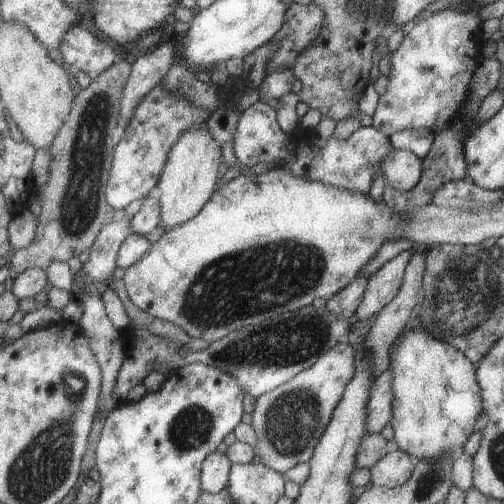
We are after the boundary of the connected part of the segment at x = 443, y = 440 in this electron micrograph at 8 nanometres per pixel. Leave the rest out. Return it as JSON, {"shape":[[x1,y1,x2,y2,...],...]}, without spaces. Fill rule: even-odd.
{"shape":[[416,311,414,316,405,322,405,328,396,338,397,344,391,354,388,368,393,378,391,380,392,415,389,421,393,430,393,440,397,450,409,454,418,461,432,460,439,458,441,454,461,449,473,434,475,420,482,412,482,402,481,390,475,378,476,366,471,364,459,350,425,332,417,314]]}

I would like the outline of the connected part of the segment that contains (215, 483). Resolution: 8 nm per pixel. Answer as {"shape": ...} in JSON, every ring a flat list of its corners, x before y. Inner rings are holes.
{"shape":[[211,451,207,454,200,468,200,490,217,494,227,484,230,466,225,452]]}

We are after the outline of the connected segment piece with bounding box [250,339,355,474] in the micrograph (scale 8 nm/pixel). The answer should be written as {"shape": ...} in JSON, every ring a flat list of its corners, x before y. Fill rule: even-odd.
{"shape":[[342,339,309,368,255,398,250,426,256,436,256,442,252,444,253,452,259,456,261,465,283,474,296,464,308,462,347,382,355,372,354,354,355,346]]}

